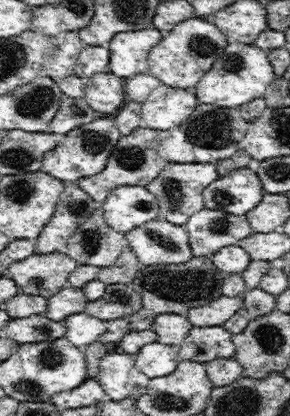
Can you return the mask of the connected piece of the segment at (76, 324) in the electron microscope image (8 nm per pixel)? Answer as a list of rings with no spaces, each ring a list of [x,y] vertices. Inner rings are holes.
[[[84,311],[73,313],[64,319],[66,327],[65,337],[75,347],[85,349],[106,332],[106,322],[93,317]]]

